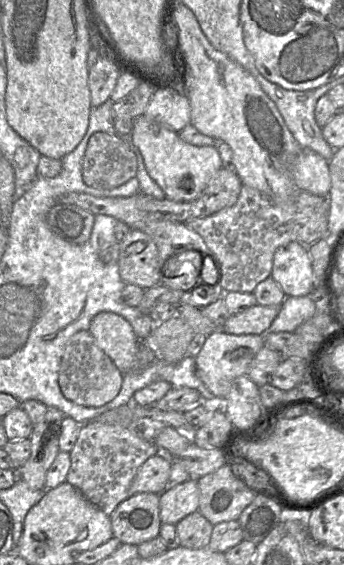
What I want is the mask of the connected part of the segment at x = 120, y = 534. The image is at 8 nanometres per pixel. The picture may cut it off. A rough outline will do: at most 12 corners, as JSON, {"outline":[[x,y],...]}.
{"outline":[[159,494],[122,501],[110,516],[122,544],[160,537]]}

